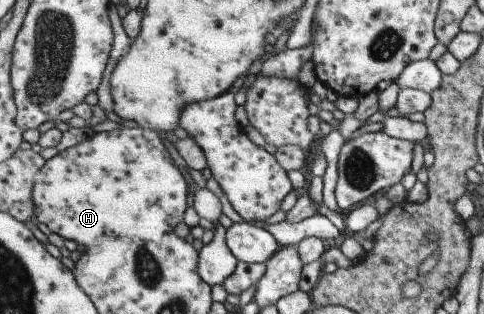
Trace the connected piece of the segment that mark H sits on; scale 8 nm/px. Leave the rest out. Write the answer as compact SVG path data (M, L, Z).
M116 127L106 132L96 132L95 135L88 140L82 141L79 145L59 153L54 158L48 159L45 165L40 169L34 179L34 188L32 191L32 200L34 203L34 213L39 223L47 225L52 232L59 234L63 239L72 239L77 244L85 245L86 248L95 245L99 238L103 237L123 237L127 235L134 240L152 241L156 244L161 241L165 233L173 232L173 228L177 223L181 222L187 209L187 180L179 166L175 164L169 151L163 145L163 141L159 138L156 130L141 127Z

